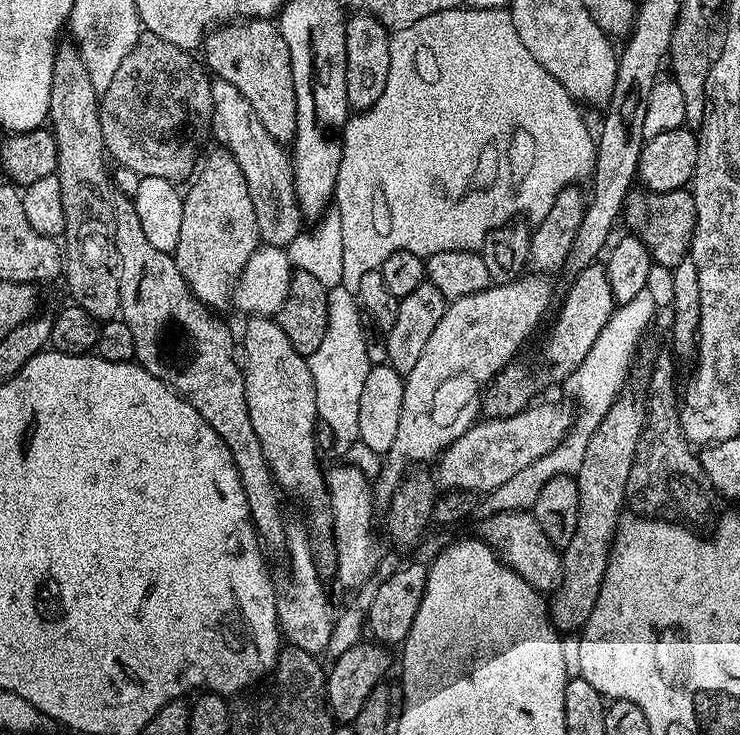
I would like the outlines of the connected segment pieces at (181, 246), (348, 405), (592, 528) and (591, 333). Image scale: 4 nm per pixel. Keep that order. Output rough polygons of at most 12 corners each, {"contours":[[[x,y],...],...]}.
{"contours":[[[210,153],[174,257],[208,309],[233,303],[262,241],[246,178]],[[327,289],[327,330],[307,357],[317,417],[340,454],[359,441],[371,364],[359,301]],[[617,396],[586,442],[578,522],[548,600],[579,633],[602,590],[646,400]],[[608,269],[571,282],[544,340],[544,364],[567,378],[614,311]]]}

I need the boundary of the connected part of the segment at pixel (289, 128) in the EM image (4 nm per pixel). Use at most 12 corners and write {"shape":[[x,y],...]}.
{"shape":[[271,19],[213,27],[213,77],[280,144],[296,136],[294,70]]}

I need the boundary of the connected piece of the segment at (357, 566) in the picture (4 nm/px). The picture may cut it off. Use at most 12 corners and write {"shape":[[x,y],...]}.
{"shape":[[349,462],[326,472],[336,576],[372,576],[376,508],[369,477]]}

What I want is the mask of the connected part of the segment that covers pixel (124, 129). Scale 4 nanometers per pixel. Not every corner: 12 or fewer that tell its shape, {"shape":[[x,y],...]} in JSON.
{"shape":[[141,35],[99,97],[105,153],[187,181],[213,115],[192,52]]}

